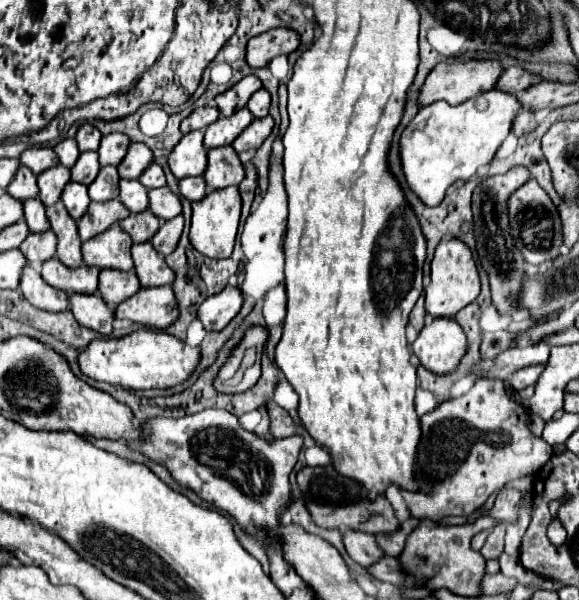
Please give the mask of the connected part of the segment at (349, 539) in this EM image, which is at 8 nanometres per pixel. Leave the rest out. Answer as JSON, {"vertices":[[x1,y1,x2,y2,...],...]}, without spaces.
{"vertices":[[354,530,344,532,344,546,346,546,350,558,356,560,364,568,368,568,376,560,384,558,384,552,376,544,376,538,366,532,354,532]]}

